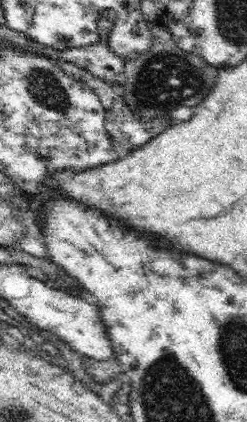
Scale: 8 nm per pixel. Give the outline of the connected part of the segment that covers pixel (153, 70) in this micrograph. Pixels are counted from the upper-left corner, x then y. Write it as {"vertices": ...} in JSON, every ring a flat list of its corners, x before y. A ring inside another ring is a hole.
{"vertices":[[159,22,149,23,149,27,153,34,153,45,124,65,122,92,119,93,128,103,126,107,146,120,170,116,178,106,193,108,200,104,212,90,220,70,200,58,200,55,178,48,171,32]]}

